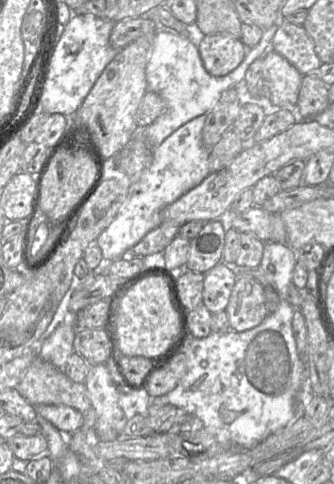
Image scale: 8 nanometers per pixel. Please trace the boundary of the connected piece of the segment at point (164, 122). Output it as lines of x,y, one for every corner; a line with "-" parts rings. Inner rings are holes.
279,21
263,31
257,45
247,48
244,60
232,72
215,77
209,74
201,60
198,47
188,36
157,31
153,38
151,53
146,66
148,90
159,94
166,102
165,112
147,127
139,127
136,135
142,135
154,149
168,136
190,120
206,114
217,103
223,91
235,87
245,78
250,64
271,51
272,38
279,27

